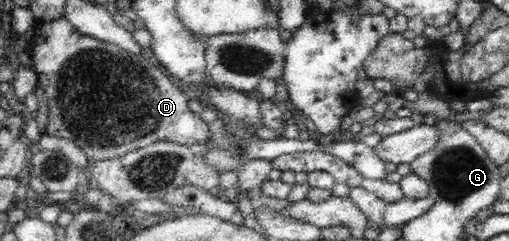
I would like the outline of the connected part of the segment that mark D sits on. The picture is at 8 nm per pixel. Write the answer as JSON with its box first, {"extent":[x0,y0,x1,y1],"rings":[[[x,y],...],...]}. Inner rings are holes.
{"extent":[30,17,219,160],"rings":[[[66,17],[58,20],[37,21],[36,38],[30,55],[34,61],[34,71],[48,97],[47,134],[64,140],[70,140],[86,152],[87,160],[110,160],[126,152],[148,146],[157,140],[176,142],[181,145],[194,146],[210,143],[212,149],[219,146],[209,140],[210,129],[201,116],[192,113],[188,100],[192,97],[174,82],[162,70],[154,53],[144,48],[144,55],[135,55],[99,40],[82,34],[76,29],[77,24]]]}

